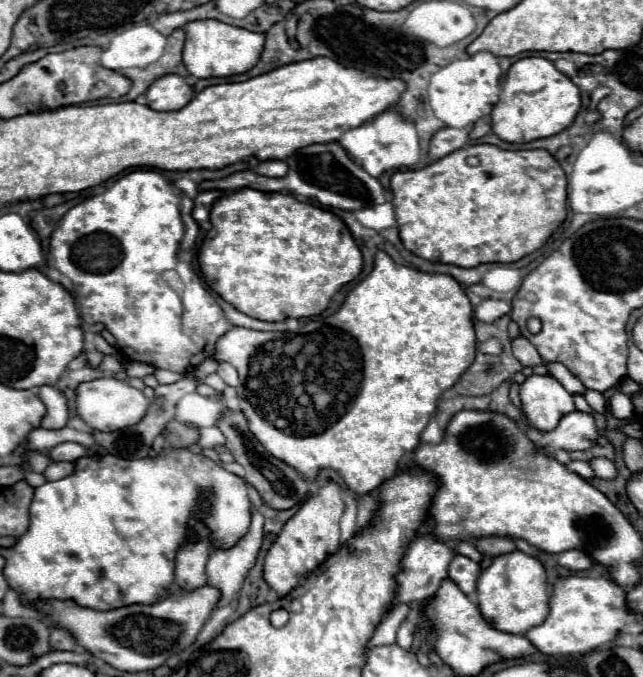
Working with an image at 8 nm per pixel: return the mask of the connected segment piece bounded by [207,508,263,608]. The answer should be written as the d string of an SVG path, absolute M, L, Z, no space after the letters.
M257 508L251 510L249 532L227 550L213 550L207 562L209 584L221 592L217 606L227 606L241 590L247 572L253 568L263 538L263 516Z

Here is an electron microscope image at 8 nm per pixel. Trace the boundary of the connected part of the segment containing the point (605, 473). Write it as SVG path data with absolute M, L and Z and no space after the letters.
M591 458L589 460L589 466L591 470L595 472L597 478L605 478L605 480L613 480L617 476L617 468L611 460L607 458Z

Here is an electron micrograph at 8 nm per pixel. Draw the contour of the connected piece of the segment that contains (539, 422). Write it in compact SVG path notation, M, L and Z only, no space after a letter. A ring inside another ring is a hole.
M533 374L521 384L521 410L533 428L549 432L575 406L573 396L553 376Z

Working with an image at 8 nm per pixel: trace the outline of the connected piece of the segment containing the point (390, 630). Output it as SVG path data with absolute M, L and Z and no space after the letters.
M399 604L399 606L395 606L395 608L383 618L383 622L377 626L377 630L375 630L375 634L373 634L373 638L371 638L371 642L369 642L367 648L379 646L379 644L393 644L393 642L395 642L395 634L397 634L397 628L399 628L399 624L405 620L407 612L409 612L409 604Z

